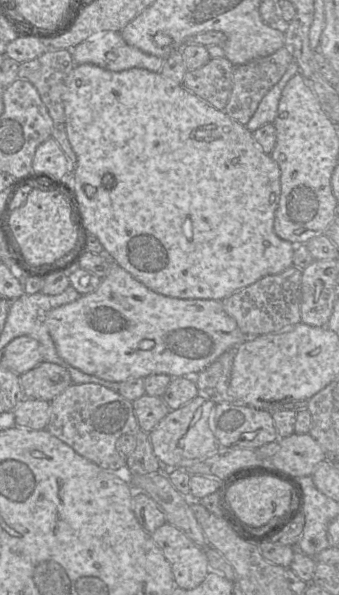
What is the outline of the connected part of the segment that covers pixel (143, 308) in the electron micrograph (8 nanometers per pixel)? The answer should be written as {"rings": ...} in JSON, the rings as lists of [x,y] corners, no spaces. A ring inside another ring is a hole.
{"rings":[[[111,260],[108,274],[101,280],[100,286],[91,293],[81,295],[71,303],[50,310],[46,315],[46,325],[55,343],[57,353],[63,360],[86,374],[113,382],[123,382],[132,378],[145,378],[156,374],[165,374],[172,378],[191,376],[194,379],[194,376],[217,360],[224,352],[235,350],[238,345],[247,339],[247,336],[240,331],[234,319],[224,311],[221,301],[213,299],[181,299],[159,294],[146,287],[115,261]]]}

